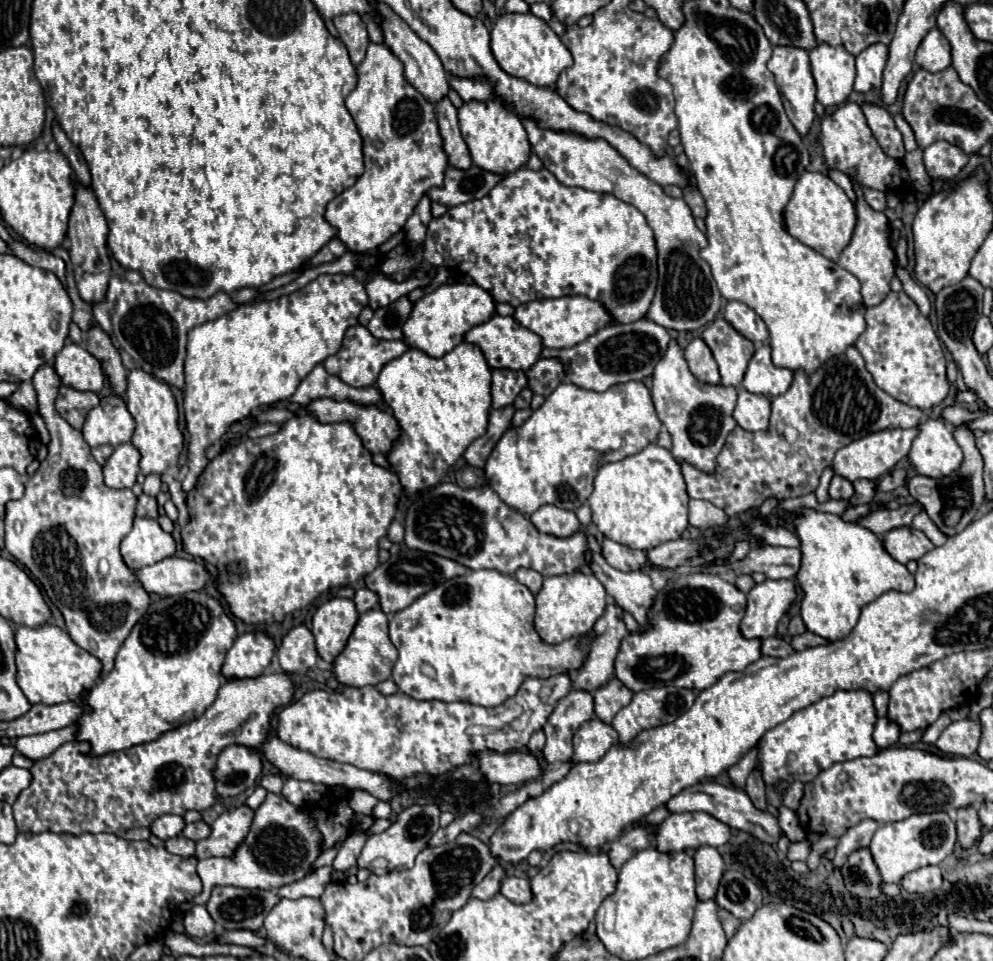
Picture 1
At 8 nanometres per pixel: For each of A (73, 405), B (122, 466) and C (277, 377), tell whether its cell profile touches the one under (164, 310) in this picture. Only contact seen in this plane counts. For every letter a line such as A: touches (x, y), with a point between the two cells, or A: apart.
A: apart
B: apart
C: touches (186, 341)

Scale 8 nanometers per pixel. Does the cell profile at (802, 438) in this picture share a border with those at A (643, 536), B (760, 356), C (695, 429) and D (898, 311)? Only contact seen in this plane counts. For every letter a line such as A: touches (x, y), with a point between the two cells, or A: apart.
A: touches (683, 479)
B: touches (787, 389)
C: touches (715, 457)
D: touches (882, 388)

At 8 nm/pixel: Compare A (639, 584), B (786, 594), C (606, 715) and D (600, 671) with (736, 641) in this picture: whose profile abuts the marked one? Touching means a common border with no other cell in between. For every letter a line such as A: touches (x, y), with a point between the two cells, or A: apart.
A: touches (648, 613)
B: touches (741, 621)
C: touches (623, 683)
D: touches (618, 652)

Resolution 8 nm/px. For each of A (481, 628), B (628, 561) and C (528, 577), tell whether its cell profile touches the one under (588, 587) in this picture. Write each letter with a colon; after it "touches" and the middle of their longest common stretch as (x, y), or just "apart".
A: touches (542, 638)
B: apart
C: touches (541, 586)

